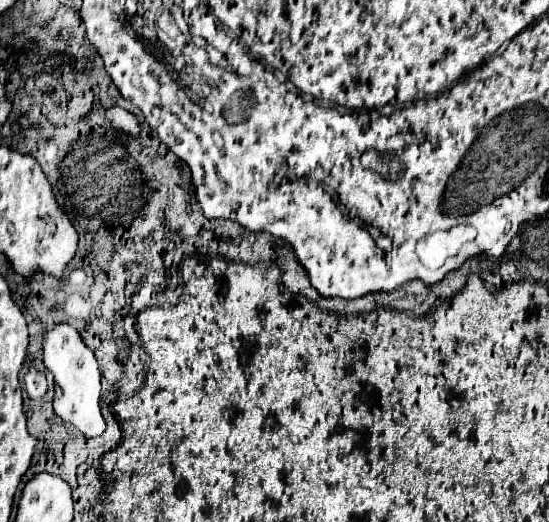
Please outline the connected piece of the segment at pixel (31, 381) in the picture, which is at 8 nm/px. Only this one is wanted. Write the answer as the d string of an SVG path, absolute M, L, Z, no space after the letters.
M36 369L28 371L26 377L24 377L24 389L26 389L26 393L28 393L30 399L34 399L34 401L42 399L46 395L46 389L48 389L44 373L38 373Z

